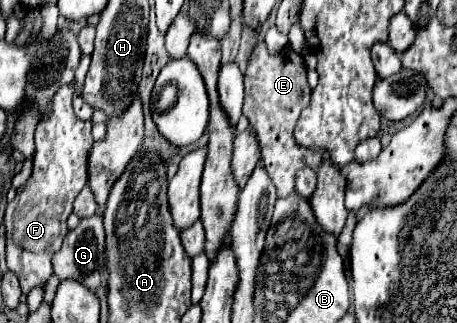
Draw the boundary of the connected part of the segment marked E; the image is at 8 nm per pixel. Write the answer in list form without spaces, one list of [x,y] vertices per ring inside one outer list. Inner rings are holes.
[[[259,42],[249,54],[245,70],[245,106],[243,114],[249,118],[251,128],[257,132],[261,144],[263,164],[277,186],[279,198],[295,194],[295,176],[303,168],[317,168],[323,164],[325,150],[303,148],[293,140],[293,128],[299,114],[307,108],[311,100],[311,86],[307,82],[307,68],[303,58],[293,50],[281,50],[271,56],[265,42]]]

